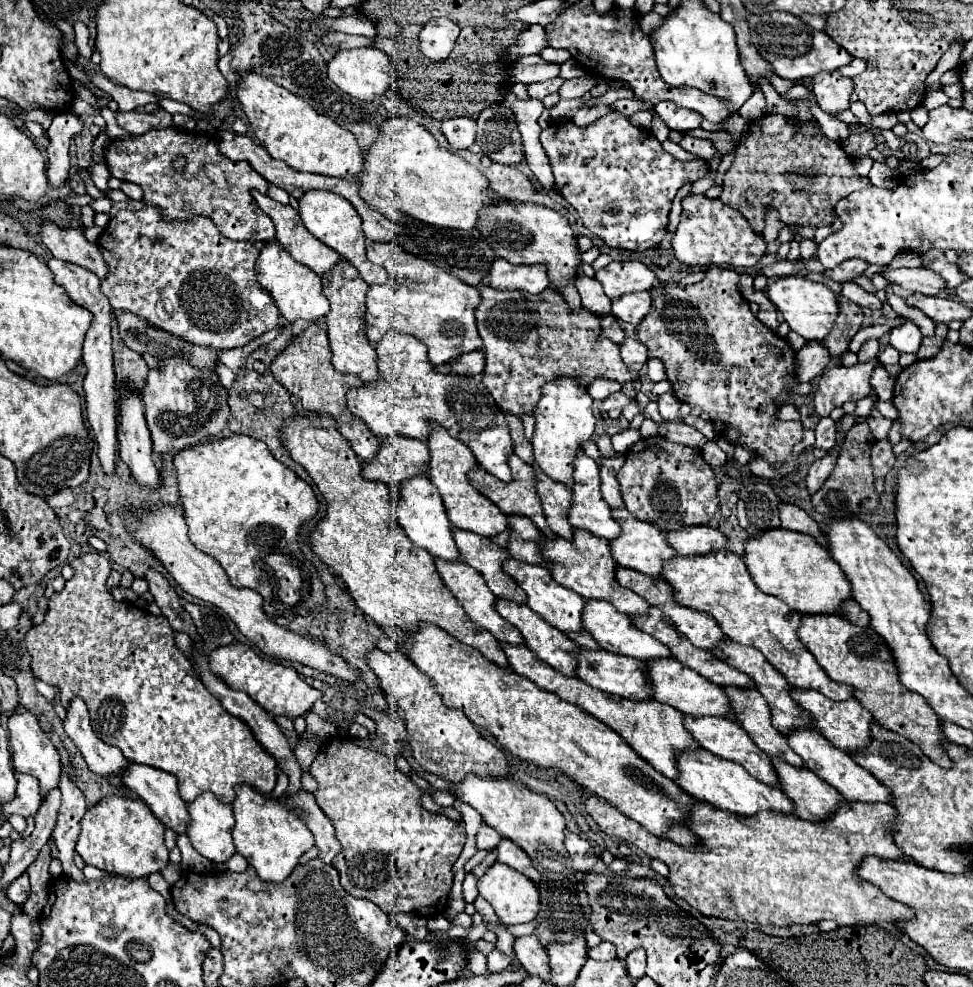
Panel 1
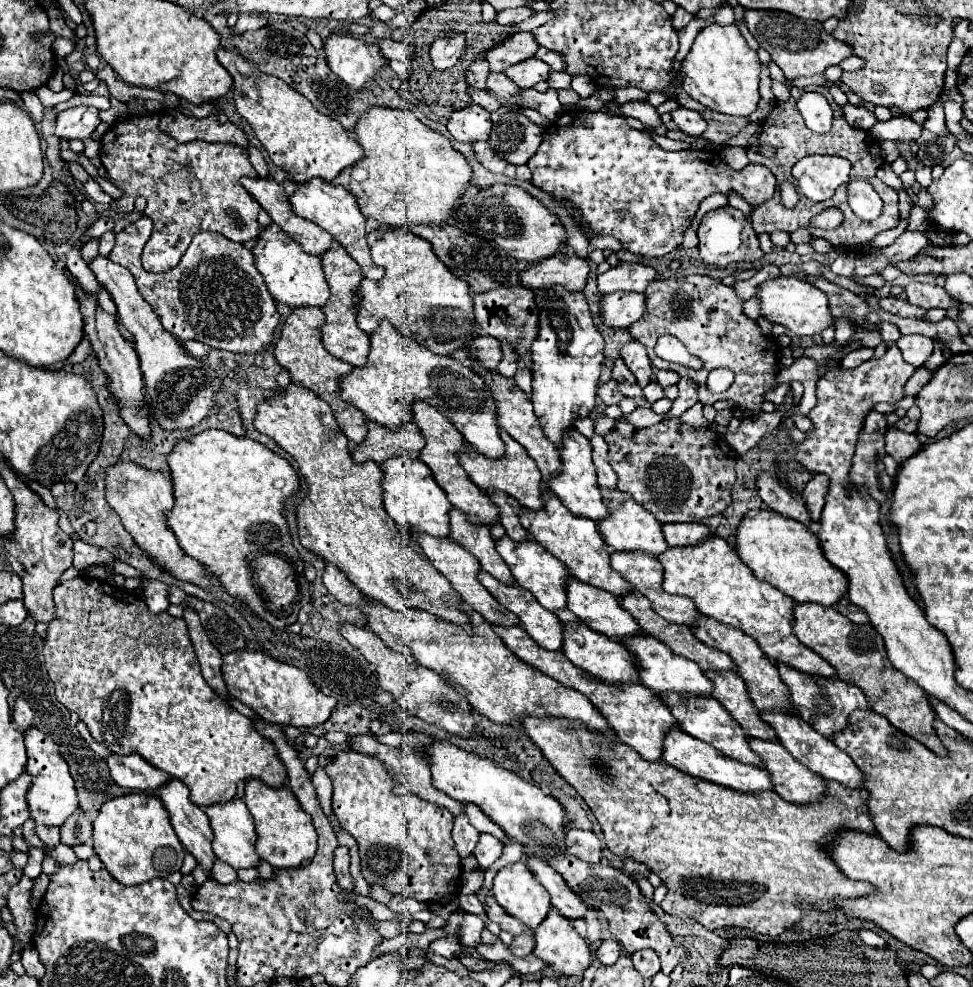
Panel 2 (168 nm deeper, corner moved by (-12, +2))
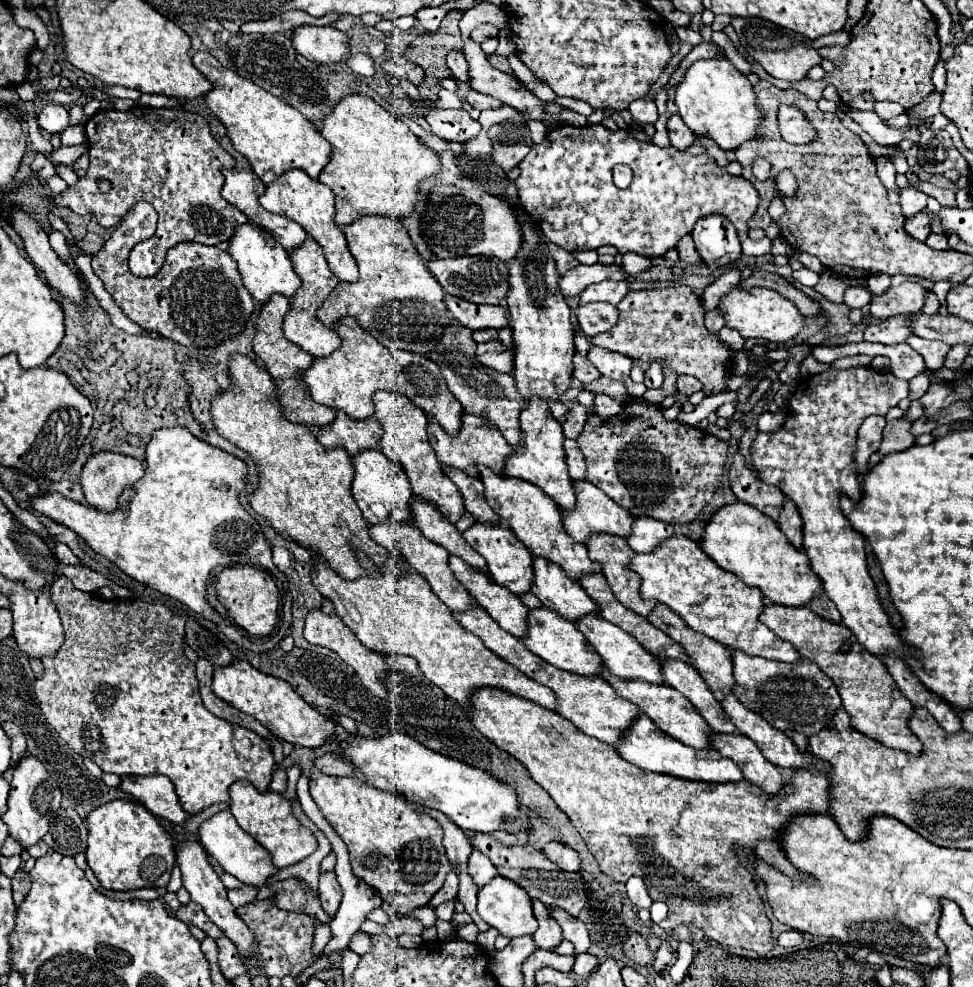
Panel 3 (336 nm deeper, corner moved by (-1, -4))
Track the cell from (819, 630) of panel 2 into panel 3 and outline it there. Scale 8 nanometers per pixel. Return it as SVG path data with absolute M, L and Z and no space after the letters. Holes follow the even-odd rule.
M767 603L763 607L759 621L765 623L777 637L793 643L801 657L807 657L819 665L819 669L835 683L843 701L843 709L849 713L851 725L859 733L871 739L879 739L893 749L903 749L907 753L919 755L919 739L907 727L913 705L907 697L901 695L897 683L893 681L881 659L877 655L871 655L855 639L855 635L847 631L847 627L815 615L809 607L785 607L775 603Z

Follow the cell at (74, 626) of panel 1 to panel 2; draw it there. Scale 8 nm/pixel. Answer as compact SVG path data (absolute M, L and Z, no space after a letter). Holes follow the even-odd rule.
M74 577L62 585L58 585L54 589L54 603L56 603L56 617L48 623L48 631L46 631L46 637L44 637L44 657L46 657L46 669L48 669L48 677L50 681L54 683L56 687L56 697L58 701L68 707L70 711L76 711L78 717L88 725L92 737L102 743L108 751L116 753L116 755L128 755L128 753L138 753L142 755L148 763L152 763L154 767L166 771L168 775L184 781L190 789L190 797L192 797L192 803L196 803L198 807L206 807L206 805L212 805L212 803L226 803L230 799L234 799L236 795L236 787L242 779L246 777L258 777L262 779L268 787L280 787L284 785L286 781L286 767L282 765L282 761L278 759L276 755L276 749L274 745L264 739L256 729L254 729L254 723L244 717L242 713L238 713L236 709L232 709L226 701L222 701L222 697L218 697L214 693L214 689L204 681L202 673L200 673L200 663L196 659L196 653L194 653L194 647L192 647L192 641L188 637L188 629L186 629L186 623L184 619L180 617L172 617L168 615L166 611L164 613L152 613L146 603L134 595L134 593L128 593L126 589L118 589L106 581L98 581L98 579L90 579L90 577Z

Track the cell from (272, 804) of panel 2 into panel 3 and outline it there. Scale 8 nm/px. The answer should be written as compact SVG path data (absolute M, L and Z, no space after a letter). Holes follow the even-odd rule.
M235 781L229 787L229 795L231 795L229 811L235 817L237 825L249 835L253 835L255 841L259 841L271 853L275 867L283 869L283 867L295 865L317 849L315 835L297 821L297 817L293 815L291 803L281 793L275 793L275 791L261 793L255 787L251 787L251 783L247 781Z

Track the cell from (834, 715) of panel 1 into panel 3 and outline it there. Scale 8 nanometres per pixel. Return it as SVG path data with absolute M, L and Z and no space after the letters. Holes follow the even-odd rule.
M731 651L735 685L733 695L753 713L761 715L769 725L779 731L799 731L807 737L821 731L831 721L837 709L841 709L841 699L827 675L809 659L799 659L795 663L771 661L763 657L751 657L743 651Z

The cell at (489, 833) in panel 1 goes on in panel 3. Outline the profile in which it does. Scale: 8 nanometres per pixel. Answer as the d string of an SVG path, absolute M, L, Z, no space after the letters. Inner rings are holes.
M473 851L469 857L469 867L467 867L469 875L473 877L475 885L481 889L483 885L487 885L495 875L495 867L491 867L491 861L481 853L481 851Z

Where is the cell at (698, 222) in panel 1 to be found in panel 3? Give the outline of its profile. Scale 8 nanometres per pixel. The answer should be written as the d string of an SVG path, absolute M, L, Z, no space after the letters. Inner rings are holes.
M707 215L699 219L691 233L701 259L707 265L731 267L741 257L741 243L735 227L721 215Z

